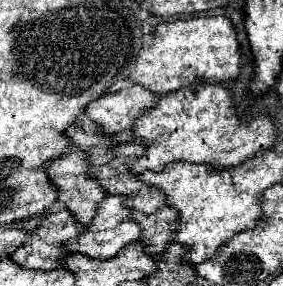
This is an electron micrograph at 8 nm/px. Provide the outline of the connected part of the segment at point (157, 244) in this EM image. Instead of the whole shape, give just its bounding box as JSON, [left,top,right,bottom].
[131,205,177,255]

